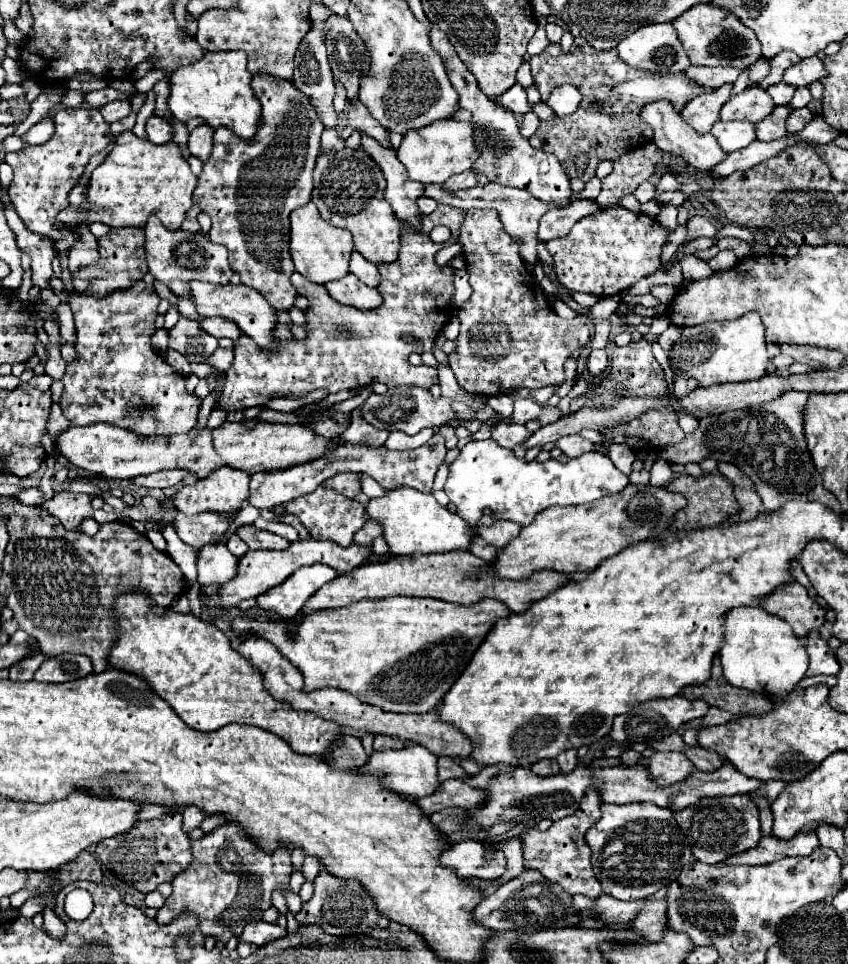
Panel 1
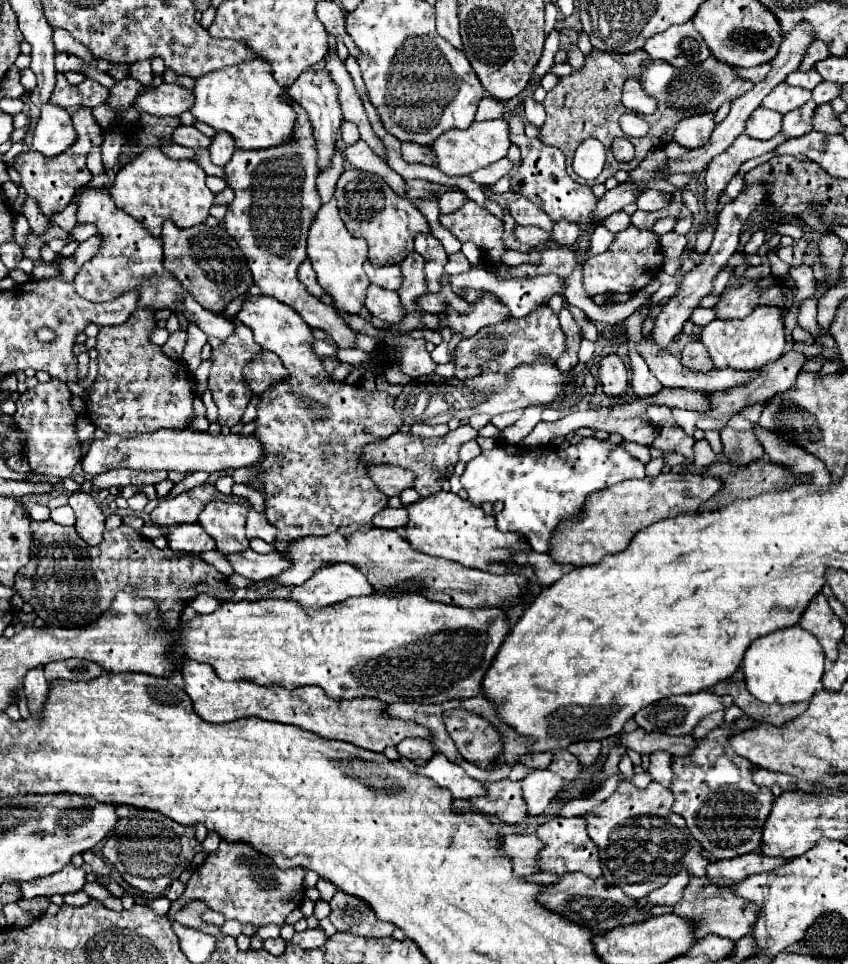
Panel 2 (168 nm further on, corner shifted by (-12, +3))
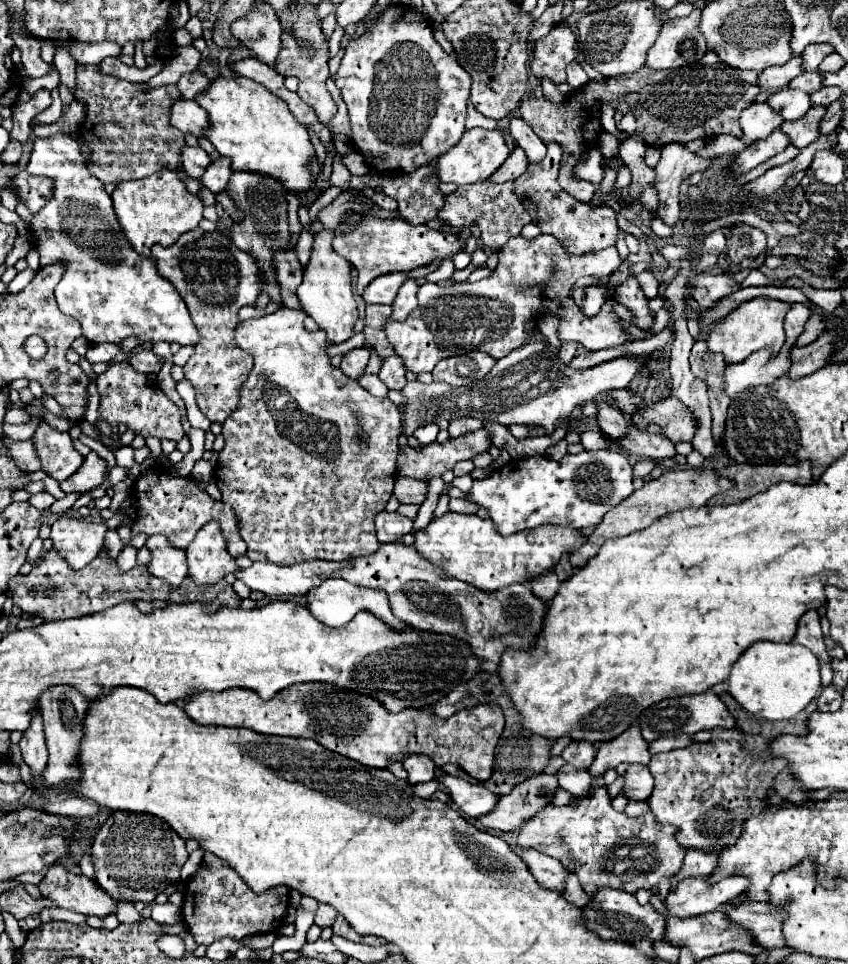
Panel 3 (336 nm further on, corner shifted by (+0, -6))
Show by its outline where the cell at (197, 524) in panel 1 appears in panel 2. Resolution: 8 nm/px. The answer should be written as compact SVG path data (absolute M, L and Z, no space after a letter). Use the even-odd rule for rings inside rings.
M183 523L169 529L167 541L173 551L183 553L203 553L215 549L215 541L203 531L199 523Z

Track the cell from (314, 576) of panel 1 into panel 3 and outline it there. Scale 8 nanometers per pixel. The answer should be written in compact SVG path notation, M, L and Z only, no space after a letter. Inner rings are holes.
M329 578L323 582L323 586L315 588L315 592L311 592L311 596L307 596L309 602L309 612L315 614L317 620L321 620L327 626L341 626L345 622L349 622L359 610L367 610L371 614L375 614L379 620L383 620L391 630L395 632L403 632L409 628L409 624L401 622L399 618L393 616L391 606L389 606L389 598L387 592L381 588L363 588L357 584L351 584L347 580L339 580L339 578Z

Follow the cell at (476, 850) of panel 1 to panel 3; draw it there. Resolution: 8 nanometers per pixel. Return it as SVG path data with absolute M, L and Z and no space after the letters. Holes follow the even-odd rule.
M519 850L519 856L523 856L525 864L529 866L531 874L545 886L545 888L553 888L557 892L565 890L565 880L567 880L567 872L563 872L563 866L559 864L559 860L535 852L535 850Z

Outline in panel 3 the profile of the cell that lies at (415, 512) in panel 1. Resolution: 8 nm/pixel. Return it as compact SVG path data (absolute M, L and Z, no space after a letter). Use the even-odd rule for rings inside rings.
M447 512L445 516L431 520L431 524L415 532L415 550L431 564L439 564L447 576L455 576L483 592L495 592L509 584L523 584L535 576L551 572L563 554L573 554L585 544L585 536L575 528L539 526L511 536L501 536L491 518L465 516Z

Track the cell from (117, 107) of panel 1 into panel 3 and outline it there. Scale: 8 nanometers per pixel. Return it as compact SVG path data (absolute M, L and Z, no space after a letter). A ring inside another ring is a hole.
M177 100L171 106L171 124L185 134L203 138L209 126L209 114L193 100Z

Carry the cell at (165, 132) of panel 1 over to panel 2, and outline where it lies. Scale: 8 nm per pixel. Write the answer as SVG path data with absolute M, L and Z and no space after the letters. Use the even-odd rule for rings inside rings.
M179 125L173 131L173 143L183 145L183 147L191 147L191 149L199 149L199 147L207 147L209 145L209 137L205 137L201 131L197 131L193 125L185 127Z

